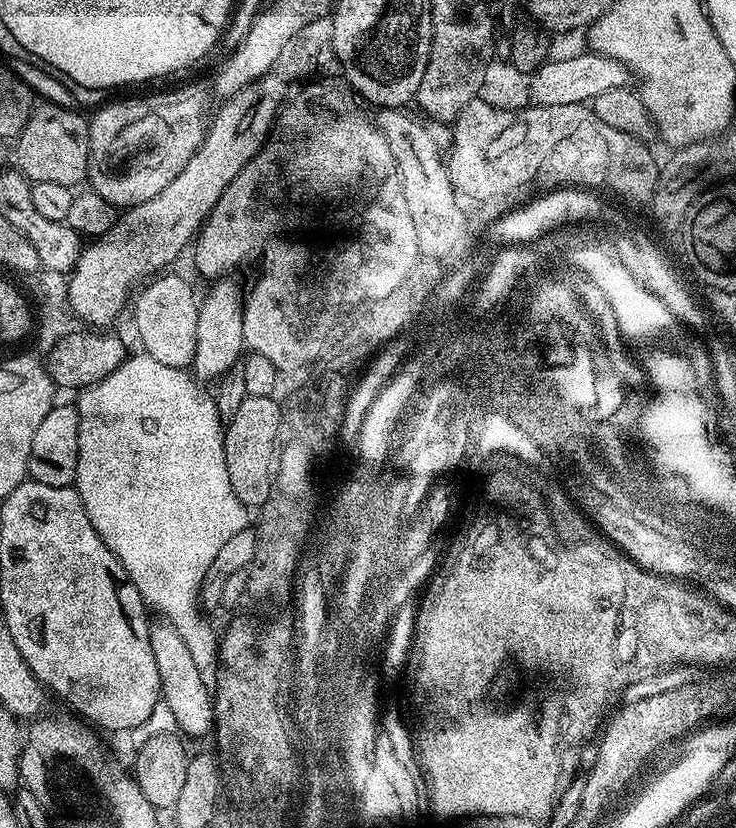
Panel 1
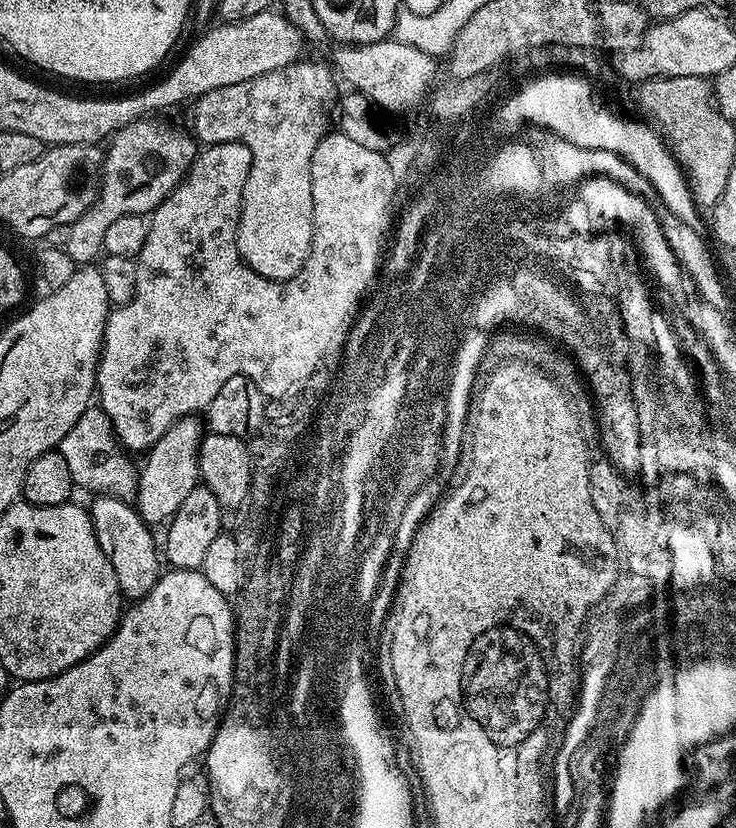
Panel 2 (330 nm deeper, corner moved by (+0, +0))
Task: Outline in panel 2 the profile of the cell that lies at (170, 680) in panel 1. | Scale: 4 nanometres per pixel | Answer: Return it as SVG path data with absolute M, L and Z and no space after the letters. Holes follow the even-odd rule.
M101 495L93 500L96 501L90 504L88 513L94 526L94 538L98 538L102 554L106 554L106 558L110 558L110 566L114 566L114 578L118 578L121 597L128 602L140 600L154 590L162 575L162 552L157 537L156 540L152 537L153 529L129 501Z

